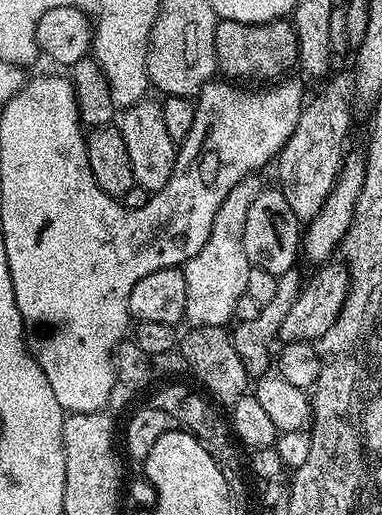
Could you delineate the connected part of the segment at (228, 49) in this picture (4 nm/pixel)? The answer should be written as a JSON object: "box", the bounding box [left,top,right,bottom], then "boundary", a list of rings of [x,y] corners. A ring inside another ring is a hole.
{"box":[214,18,298,82],"boundary":[[[284,18],[271,20],[268,24],[220,20],[214,34],[214,50],[217,69],[236,82],[272,82],[291,73],[288,71],[295,69],[298,64],[296,30]]]}

